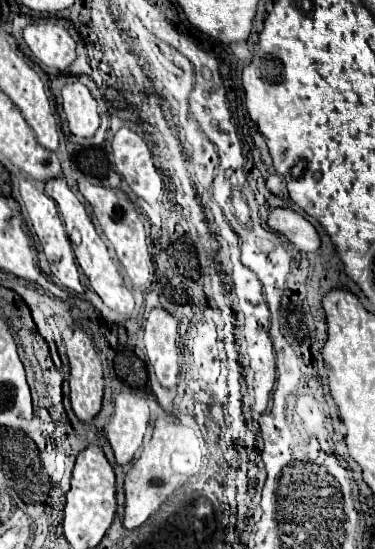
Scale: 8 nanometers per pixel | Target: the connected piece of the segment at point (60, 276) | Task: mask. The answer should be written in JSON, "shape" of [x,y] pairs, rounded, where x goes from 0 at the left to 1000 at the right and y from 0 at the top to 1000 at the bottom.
{"shape":[[[69,324],[53,328],[53,357],[59,357],[59,364],[64,364],[64,372],[69,372],[69,383],[75,383],[75,393],[67,386],[59,386],[69,410],[83,426],[96,423],[96,430],[101,430],[112,452],[117,452],[117,463],[123,463],[123,470],[128,470],[128,481],[133,481],[133,492],[139,492],[149,514],[155,514],[165,525],[176,525],[181,532],[203,532],[203,536],[219,539],[224,525],[219,525],[219,517],[213,517],[203,470],[197,470],[197,459],[192,459],[192,448],[187,448],[187,434],[181,434],[176,415],[171,415],[171,408],[165,408],[165,401],[160,401],[160,390],[155,390],[155,379],[149,379],[149,372],[144,372],[144,364],[128,361],[112,346],[96,342],[91,332],[80,332],[80,328],[69,328]]]}

